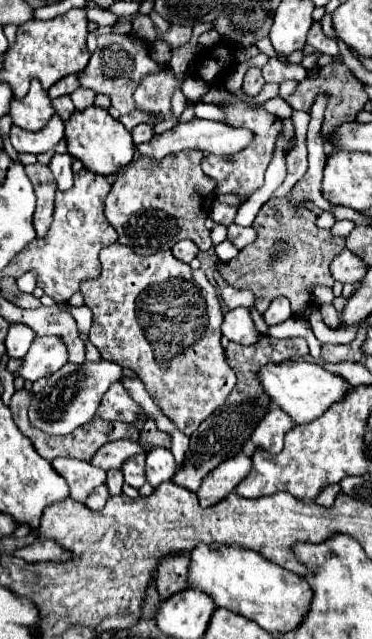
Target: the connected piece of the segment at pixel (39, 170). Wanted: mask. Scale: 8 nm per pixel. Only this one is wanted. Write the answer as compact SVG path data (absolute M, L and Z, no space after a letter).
M41 163L25 165L25 171L27 171L27 175L35 187L35 195L37 195L37 209L33 215L33 227L37 231L37 237L43 237L51 225L53 195L57 191L57 185L55 185L51 169Z

